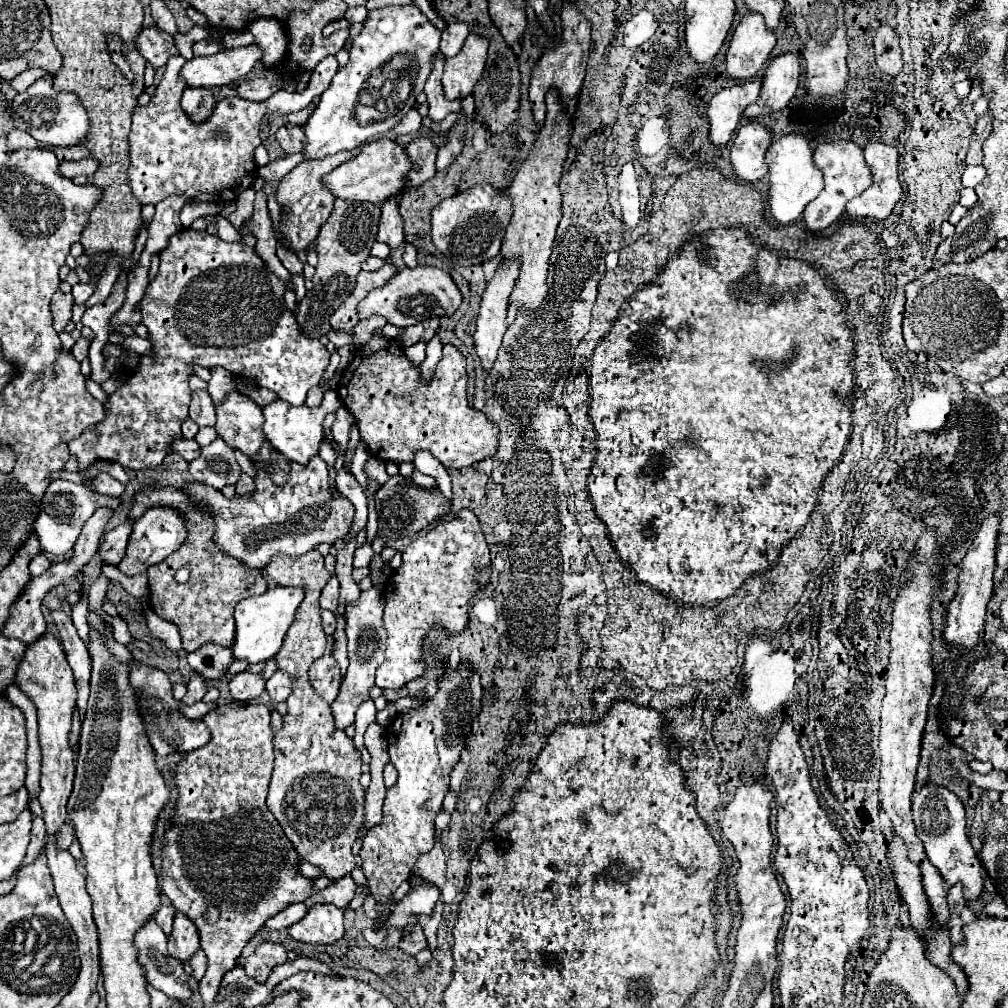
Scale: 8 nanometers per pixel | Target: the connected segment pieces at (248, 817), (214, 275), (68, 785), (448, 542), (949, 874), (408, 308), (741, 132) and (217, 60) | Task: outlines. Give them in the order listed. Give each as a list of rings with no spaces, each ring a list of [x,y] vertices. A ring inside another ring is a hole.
[[[220,705],[206,713],[200,721],[208,725],[212,739],[204,747],[186,753],[184,759],[176,765],[174,781],[178,787],[178,797],[160,851],[162,891],[168,895],[176,911],[184,913],[190,921],[194,921],[200,931],[200,945],[208,957],[208,969],[198,985],[202,1003],[210,1005],[218,995],[222,977],[230,969],[234,969],[242,949],[264,925],[264,921],[286,905],[304,901],[304,897],[310,897],[314,889],[310,887],[310,879],[294,871],[298,855],[292,849],[292,843],[288,841],[284,831],[280,829],[278,821],[266,807],[266,793],[274,767],[270,709],[266,705]],[[208,905],[220,909],[220,921],[216,925],[200,921],[200,915]]]
[[[182,229],[180,233],[176,233],[172,239],[170,239],[170,245],[160,253],[160,271],[156,275],[154,281],[150,281],[148,289],[146,289],[146,295],[142,299],[142,325],[148,327],[148,333],[150,333],[150,341],[152,341],[152,349],[154,349],[154,359],[150,357],[142,357],[140,359],[140,365],[134,369],[134,371],[124,371],[126,375],[126,385],[122,385],[118,389],[118,395],[122,399],[110,399],[106,403],[108,407],[108,417],[96,425],[96,429],[88,429],[88,433],[82,433],[76,441],[70,441],[68,443],[68,449],[72,455],[78,457],[80,461],[80,471],[86,469],[90,463],[98,461],[98,459],[104,459],[104,461],[114,461],[114,463],[120,463],[122,467],[128,467],[128,469],[134,469],[134,471],[140,471],[140,469],[148,469],[148,467],[156,467],[162,463],[162,459],[168,455],[168,447],[170,447],[170,441],[180,437],[180,425],[182,421],[188,419],[188,403],[190,403],[190,387],[188,387],[188,377],[194,373],[190,369],[190,365],[202,365],[202,367],[214,367],[214,365],[220,365],[224,369],[228,369],[232,375],[238,375],[238,377],[248,377],[248,379],[256,379],[260,387],[268,387],[272,391],[278,393],[280,399],[286,399],[288,403],[292,405],[304,405],[306,401],[306,393],[310,387],[318,385],[320,379],[322,379],[322,373],[324,369],[328,367],[328,361],[330,361],[330,353],[326,351],[326,347],[318,341],[318,339],[306,339],[300,331],[298,331],[298,325],[296,325],[296,319],[294,319],[294,313],[290,313],[284,305],[284,283],[272,273],[268,271],[268,267],[262,263],[260,257],[256,257],[254,249],[244,245],[244,243],[226,243],[222,241],[218,235],[208,235],[206,231],[192,231],[192,229]]]
[[[46,633],[40,641],[30,645],[16,671],[16,685],[32,699],[38,711],[38,737],[42,749],[42,777],[40,777],[40,805],[44,811],[46,833],[54,835],[60,825],[66,823],[66,803],[72,791],[75,777],[74,760],[77,754],[70,747],[72,717],[76,709],[77,688],[72,669],[66,661],[62,643],[52,633]]]
[[[462,509],[460,515],[456,515],[454,519],[440,521],[424,537],[414,539],[412,545],[402,551],[402,565],[394,569],[394,573],[386,583],[384,627],[386,627],[388,639],[386,639],[386,659],[378,667],[376,685],[382,689],[400,689],[408,681],[420,677],[424,671],[420,647],[430,627],[434,623],[444,623],[444,627],[448,627],[452,633],[462,633],[468,623],[468,617],[466,617],[468,599],[472,599],[474,591],[484,587],[488,579],[490,579],[490,549],[484,541],[478,519],[470,509]]]
[[[926,781],[916,793],[912,793],[912,813],[914,813],[916,833],[924,841],[924,849],[930,863],[942,873],[948,885],[960,881],[964,885],[966,899],[976,899],[982,891],[982,873],[980,873],[982,865],[966,835],[964,805],[958,799],[958,795],[948,791],[946,787]]]
[[[404,267],[396,275],[392,275],[386,285],[372,289],[356,307],[358,319],[370,319],[374,315],[384,317],[388,323],[396,327],[410,327],[416,325],[418,321],[426,317],[442,317],[442,315],[452,315],[460,307],[462,295],[452,281],[452,277],[436,267],[414,267],[408,269]]]
[[[752,121],[738,129],[730,151],[732,169],[738,179],[754,183],[766,175],[768,169],[764,165],[764,153],[768,145],[770,145],[770,131],[760,123]]]
[[[256,45],[222,49],[214,55],[194,57],[186,61],[180,77],[188,87],[222,87],[234,79],[244,77],[260,59],[262,51]]]

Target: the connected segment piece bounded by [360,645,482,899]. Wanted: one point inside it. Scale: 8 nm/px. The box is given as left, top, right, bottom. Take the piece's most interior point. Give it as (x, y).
(424, 742)

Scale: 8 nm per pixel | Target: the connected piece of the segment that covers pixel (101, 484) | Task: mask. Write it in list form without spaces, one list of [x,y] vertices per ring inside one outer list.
[[[100,473],[98,477],[92,479],[92,489],[96,493],[102,495],[110,495],[110,497],[118,497],[124,491],[124,485],[120,481],[116,481],[114,477],[110,477],[108,473]]]

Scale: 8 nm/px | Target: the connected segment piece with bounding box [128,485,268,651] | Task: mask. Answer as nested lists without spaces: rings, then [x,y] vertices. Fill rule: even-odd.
[[[144,485],[140,491],[134,493],[134,501],[132,501],[132,509],[128,513],[128,521],[136,521],[150,507],[176,509],[182,515],[182,519],[186,521],[186,527],[188,527],[188,535],[186,535],[184,543],[180,545],[180,549],[166,557],[163,562],[153,565],[147,570],[148,587],[150,587],[150,609],[158,617],[172,621],[178,627],[184,651],[198,649],[206,641],[216,641],[218,645],[224,645],[224,647],[232,645],[232,633],[234,633],[232,613],[234,613],[234,607],[244,597],[262,595],[268,589],[264,577],[260,575],[258,569],[250,569],[250,567],[242,565],[240,561],[236,561],[234,557],[228,557],[226,553],[220,553],[216,549],[216,545],[212,541],[214,525],[212,525],[210,513],[200,511],[192,503],[192,499],[182,495],[182,491],[178,491],[176,487],[156,489],[156,487]],[[180,567],[186,567],[190,571],[190,579],[186,583],[176,583],[176,579],[174,579],[174,573]]]

